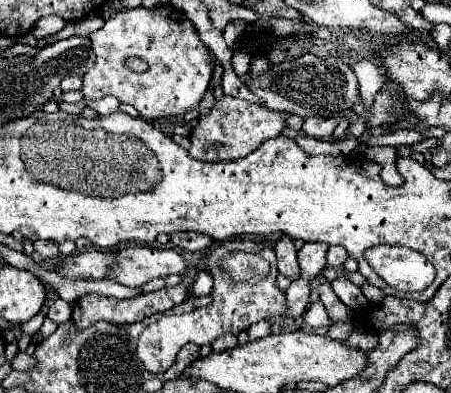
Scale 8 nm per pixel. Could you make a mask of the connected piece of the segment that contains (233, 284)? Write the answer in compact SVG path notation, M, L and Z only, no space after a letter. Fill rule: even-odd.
M242 238L228 240L222 246L214 246L210 250L210 254L206 256L206 260L198 264L198 268L208 270L214 278L212 304L206 308L200 308L200 310L192 310L188 314L180 314L180 316L160 316L156 322L152 322L150 326L144 328L144 332L138 338L136 356L146 366L146 370L152 374L166 372L174 364L180 348L188 342L194 342L198 346L208 346L222 334L238 336L240 332L248 330L250 324L254 324L254 322L272 320L272 318L280 318L286 314L284 292L276 286L278 270L276 270L276 256L274 256L272 248L260 248L256 242L246 240L246 238L244 240ZM232 252L260 254L270 264L268 276L264 276L264 280L260 280L260 282L236 282L236 280L232 280L222 268L222 260Z

